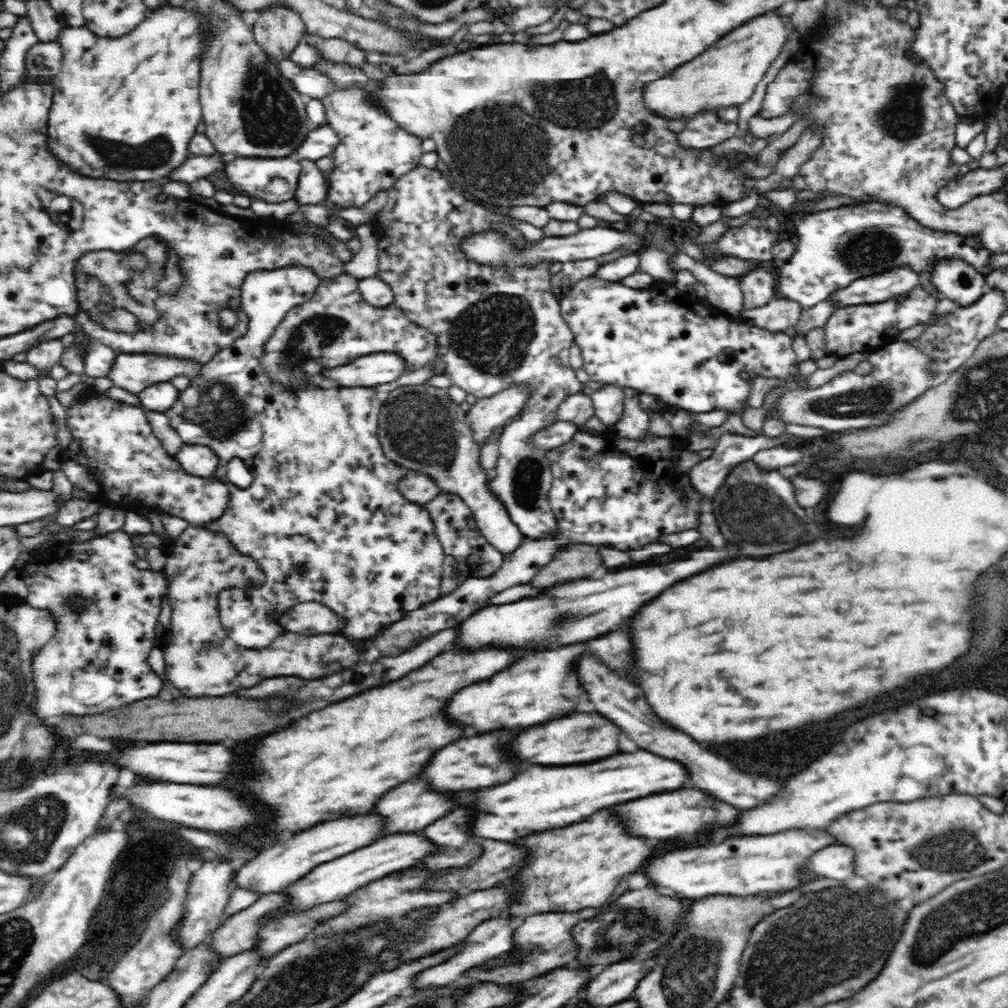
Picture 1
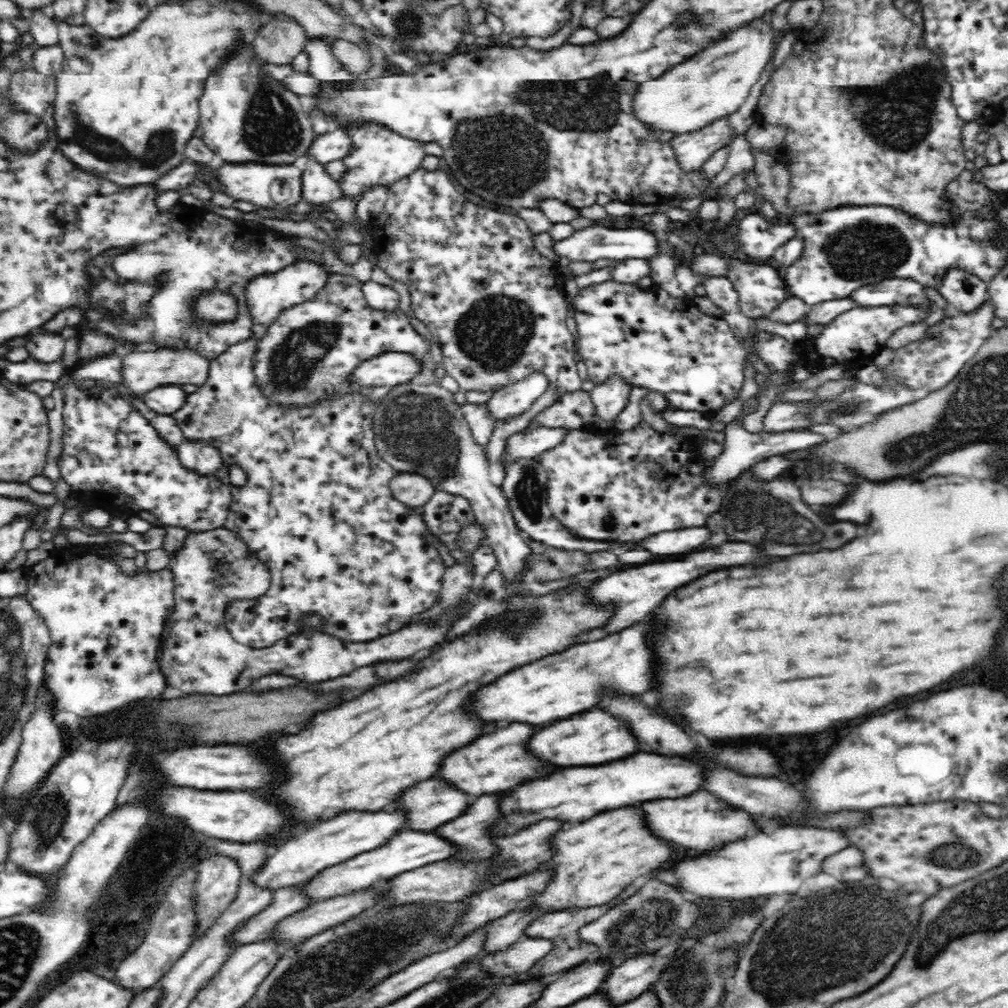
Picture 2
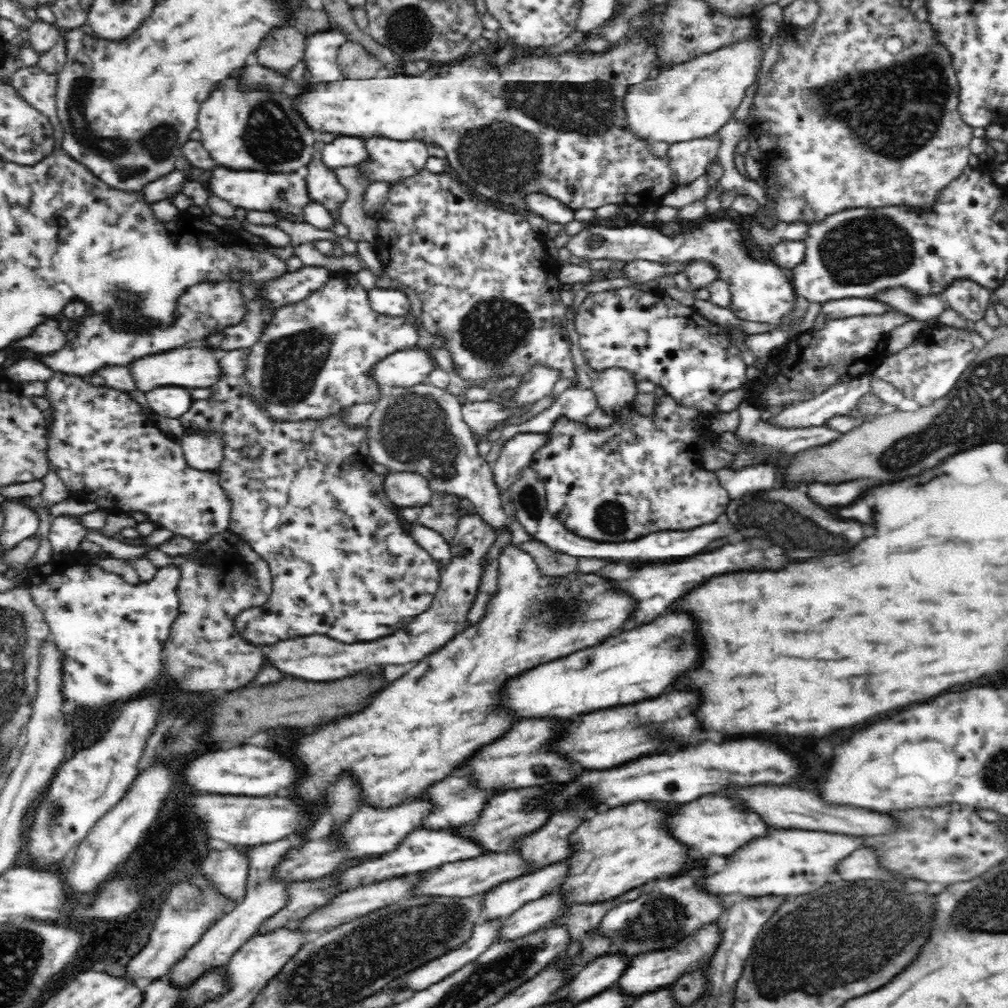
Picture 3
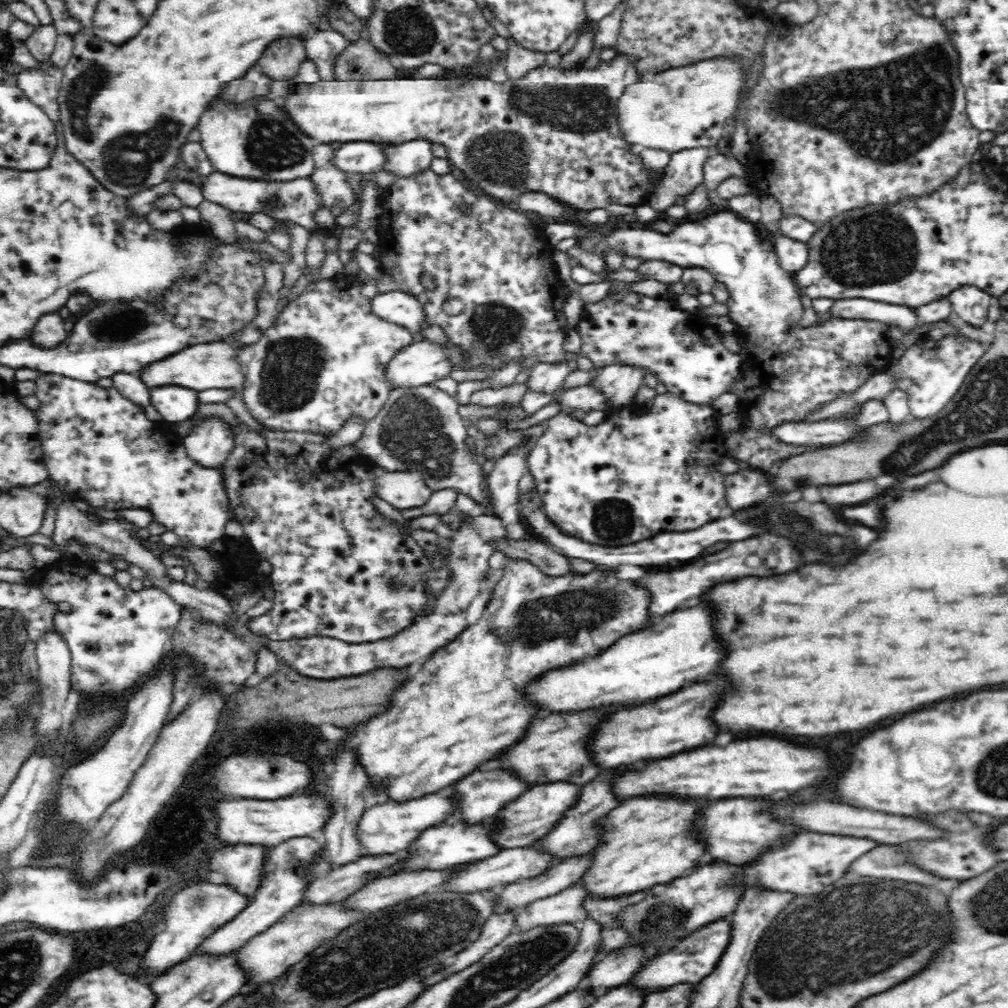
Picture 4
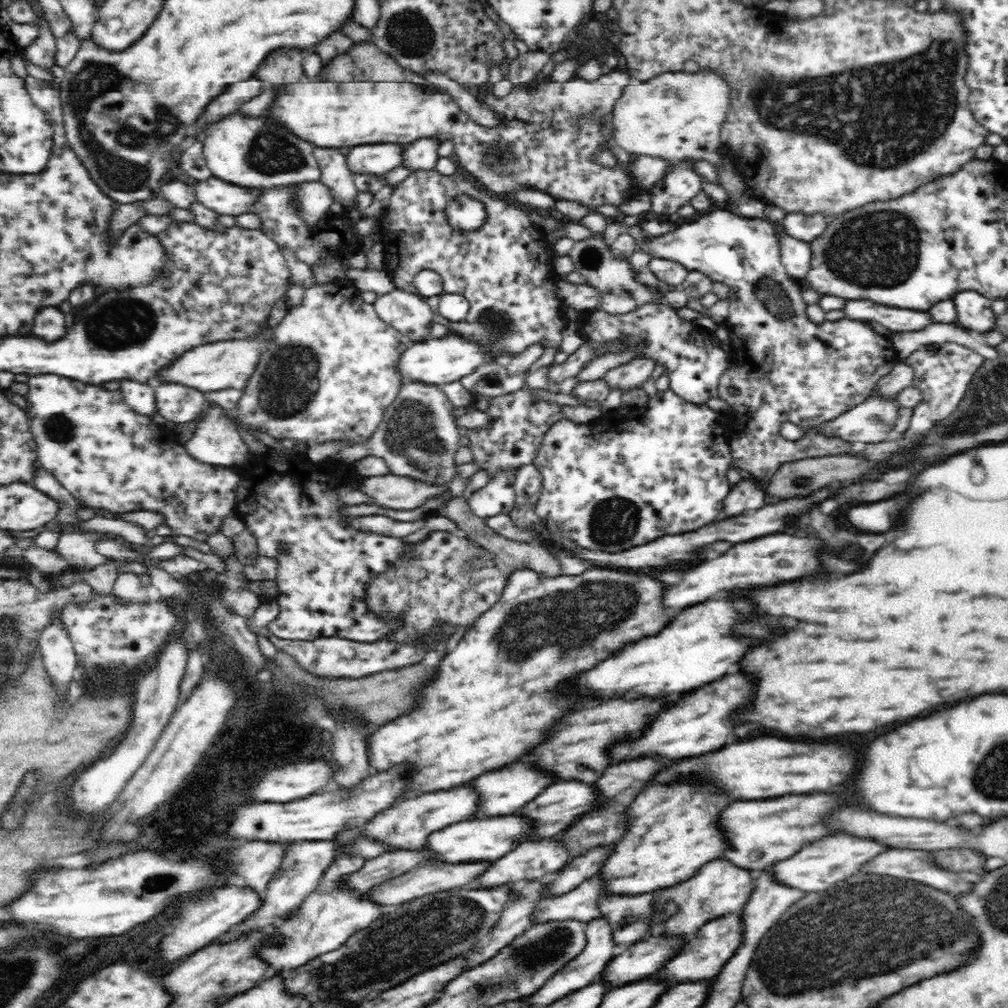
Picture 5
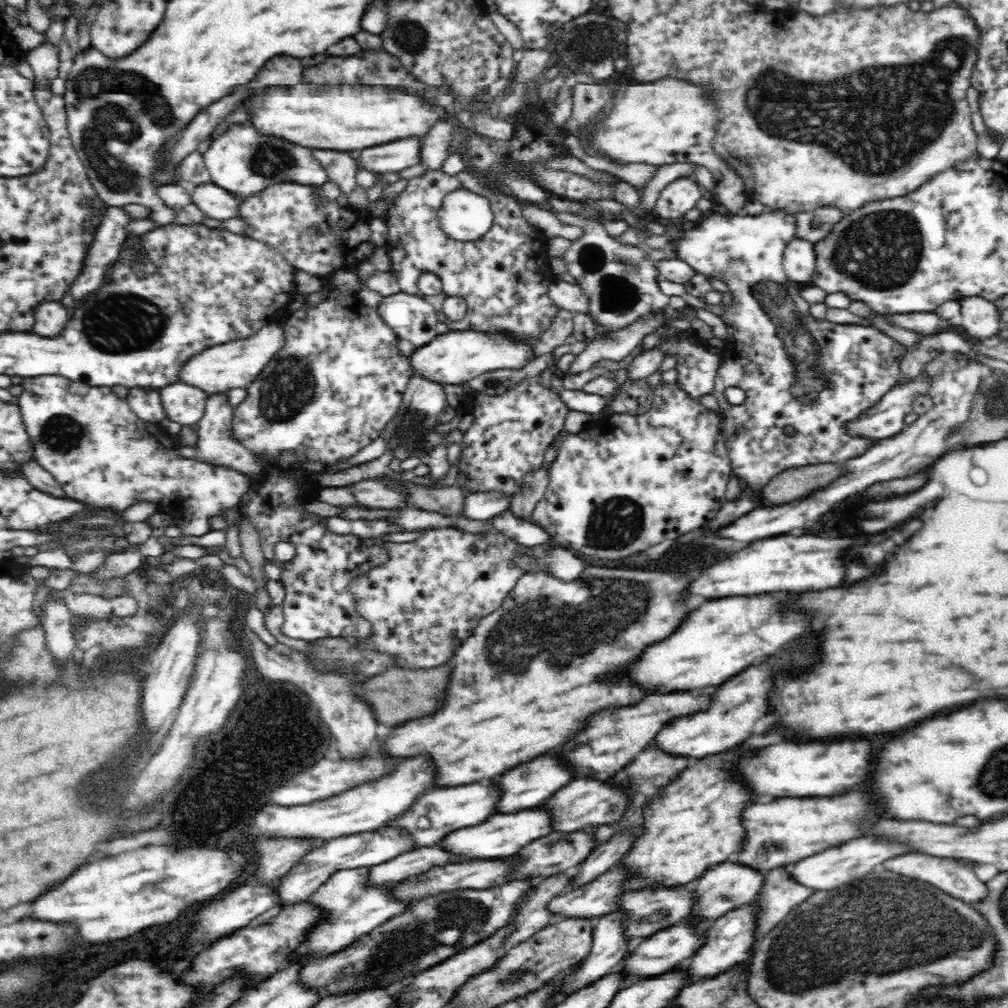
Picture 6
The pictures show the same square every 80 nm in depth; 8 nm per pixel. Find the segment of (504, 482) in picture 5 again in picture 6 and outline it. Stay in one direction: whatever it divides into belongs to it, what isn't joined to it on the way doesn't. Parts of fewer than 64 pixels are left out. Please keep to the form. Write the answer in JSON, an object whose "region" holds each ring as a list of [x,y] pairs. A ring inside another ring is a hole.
{"region":[[[496,491],[470,493],[461,499],[464,501],[462,515],[473,524],[493,519],[500,512],[508,511],[510,507],[508,497]]]}

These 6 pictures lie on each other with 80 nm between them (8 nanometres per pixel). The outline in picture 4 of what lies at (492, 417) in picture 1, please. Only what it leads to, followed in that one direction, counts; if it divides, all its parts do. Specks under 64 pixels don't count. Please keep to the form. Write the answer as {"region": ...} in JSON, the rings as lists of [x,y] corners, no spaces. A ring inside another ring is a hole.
{"region":[[[560,360],[560,364],[536,363],[529,377],[529,388],[546,394],[554,393],[574,370],[567,360]]]}

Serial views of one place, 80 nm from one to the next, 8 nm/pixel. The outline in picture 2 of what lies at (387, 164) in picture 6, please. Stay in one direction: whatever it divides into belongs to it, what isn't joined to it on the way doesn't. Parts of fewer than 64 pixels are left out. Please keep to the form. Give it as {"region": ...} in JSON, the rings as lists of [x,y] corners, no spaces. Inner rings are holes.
{"region":[[[336,129],[333,132],[318,137],[311,146],[308,155],[314,155],[314,158],[323,165],[342,161],[349,155],[350,148],[353,148],[353,142],[348,134],[343,130]]]}

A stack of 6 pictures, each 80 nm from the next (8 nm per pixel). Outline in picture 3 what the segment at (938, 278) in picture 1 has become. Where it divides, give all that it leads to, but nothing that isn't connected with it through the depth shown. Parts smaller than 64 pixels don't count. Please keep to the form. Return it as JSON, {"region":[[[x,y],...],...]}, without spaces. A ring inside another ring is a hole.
{"region":[[[960,279],[943,292],[942,298],[949,308],[967,321],[978,322],[984,318],[986,309],[992,304],[990,289],[966,279]]]}

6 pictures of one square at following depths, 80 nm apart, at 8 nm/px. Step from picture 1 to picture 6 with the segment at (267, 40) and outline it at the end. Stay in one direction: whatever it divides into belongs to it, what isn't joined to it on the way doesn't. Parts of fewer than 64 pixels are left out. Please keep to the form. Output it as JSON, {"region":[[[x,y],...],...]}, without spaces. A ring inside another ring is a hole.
{"region":[[[276,56],[266,62],[266,66],[258,72],[258,82],[266,86],[290,86],[302,82],[304,66],[302,60],[292,56]]]}

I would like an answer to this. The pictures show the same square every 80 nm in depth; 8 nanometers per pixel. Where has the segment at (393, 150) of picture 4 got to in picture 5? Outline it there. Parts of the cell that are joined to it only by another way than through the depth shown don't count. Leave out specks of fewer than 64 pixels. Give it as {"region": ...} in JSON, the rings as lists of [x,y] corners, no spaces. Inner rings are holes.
{"region":[[[434,136],[419,138],[408,144],[403,150],[401,165],[413,171],[429,171],[436,168],[437,160],[440,158],[438,149],[442,140]]]}

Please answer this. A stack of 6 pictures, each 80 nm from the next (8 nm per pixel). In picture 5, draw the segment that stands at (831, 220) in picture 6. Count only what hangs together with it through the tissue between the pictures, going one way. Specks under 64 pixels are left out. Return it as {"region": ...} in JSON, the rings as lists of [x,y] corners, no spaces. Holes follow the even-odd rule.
{"region":[[[790,213],[785,216],[783,226],[788,236],[810,242],[826,230],[831,218],[823,214]]]}

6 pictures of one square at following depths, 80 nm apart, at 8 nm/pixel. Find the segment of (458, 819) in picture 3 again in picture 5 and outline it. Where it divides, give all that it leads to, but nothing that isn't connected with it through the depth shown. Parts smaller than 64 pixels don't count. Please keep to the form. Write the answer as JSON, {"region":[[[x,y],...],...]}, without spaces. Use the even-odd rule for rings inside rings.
{"region":[[[512,764],[510,768],[502,768],[502,770],[488,772],[488,774],[482,773],[479,777],[470,781],[470,786],[476,794],[480,792],[478,794],[479,804],[476,805],[476,808],[480,808],[480,814],[484,814],[484,816],[504,816],[504,814],[512,815],[512,812],[520,810],[525,804],[534,800],[540,792],[546,790],[548,786],[552,786],[552,782],[556,782],[556,780],[550,780],[550,776],[546,776],[546,772],[534,772],[534,768],[530,768],[530,764]]]}

